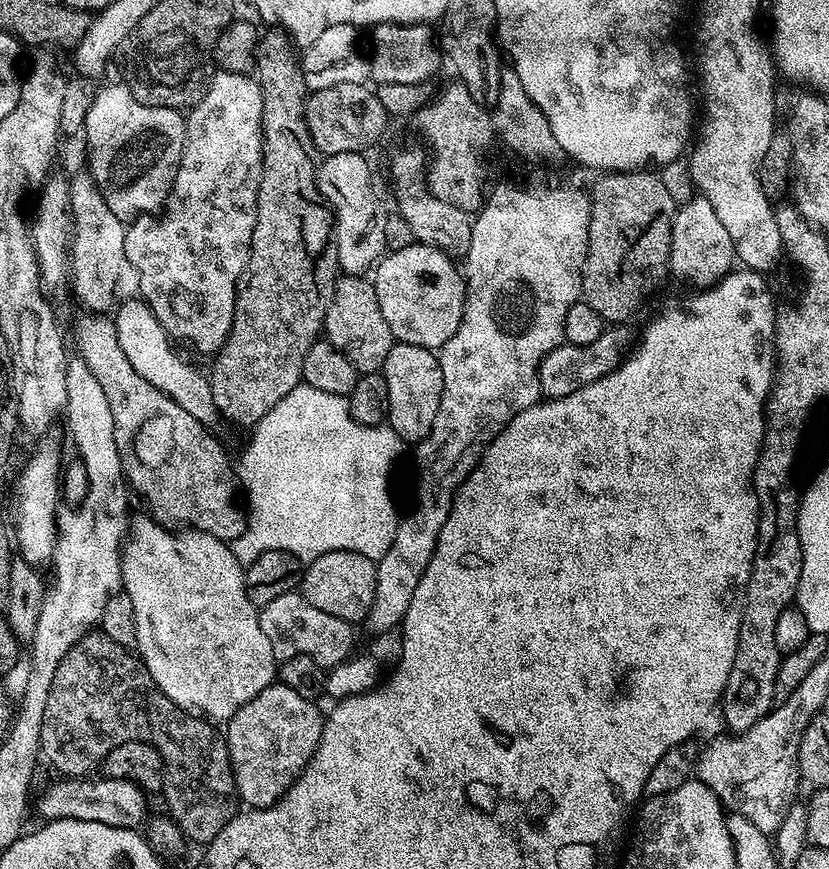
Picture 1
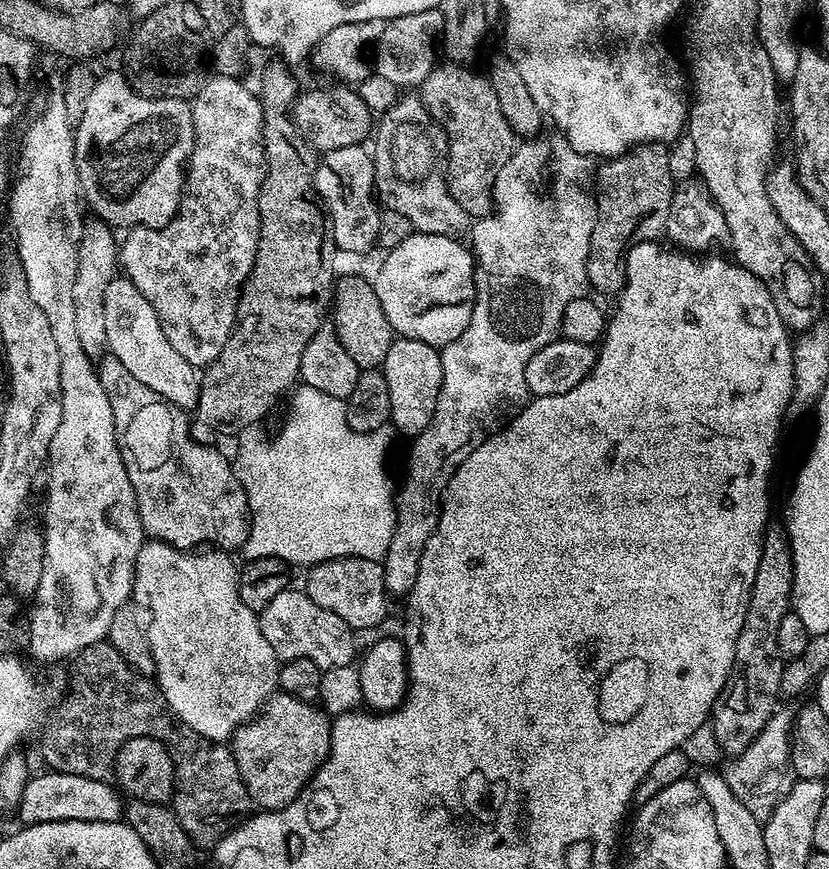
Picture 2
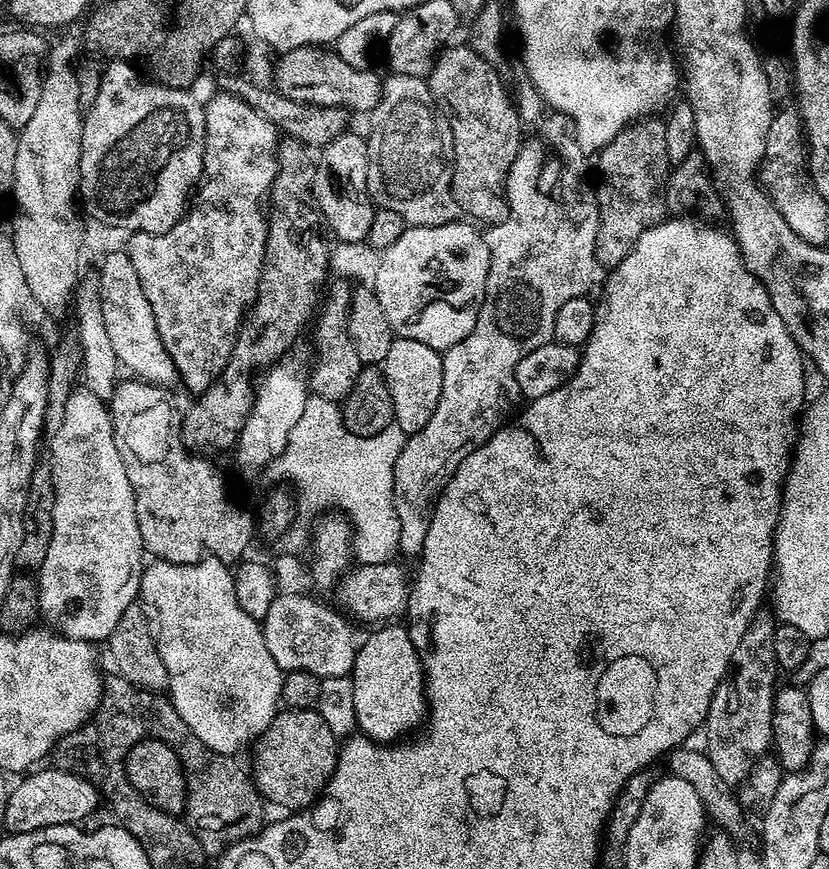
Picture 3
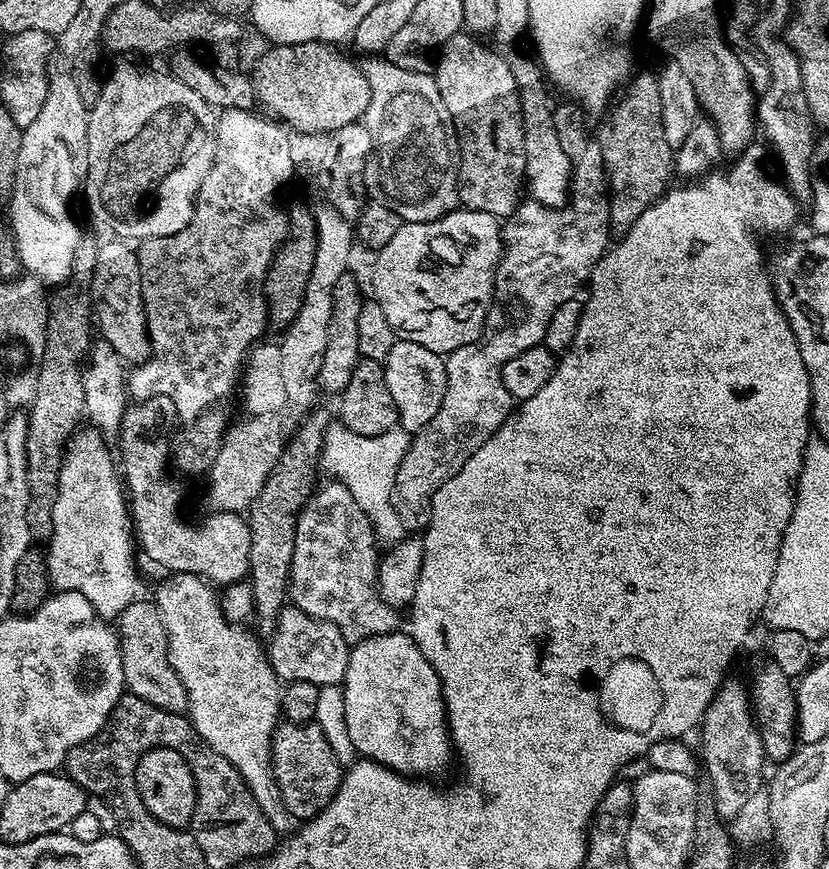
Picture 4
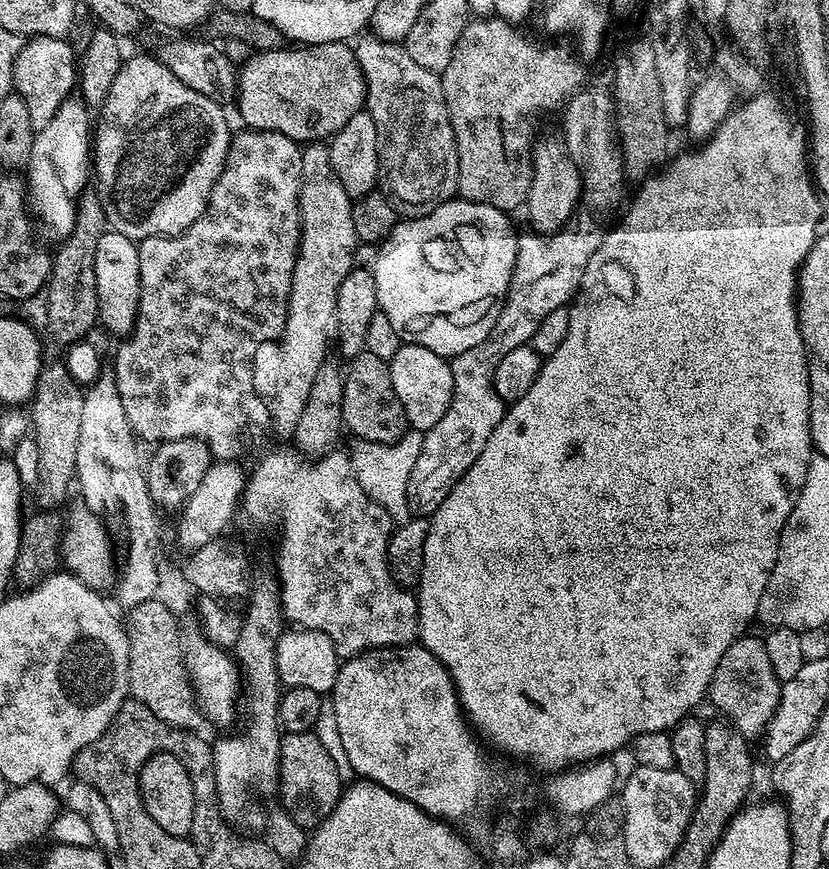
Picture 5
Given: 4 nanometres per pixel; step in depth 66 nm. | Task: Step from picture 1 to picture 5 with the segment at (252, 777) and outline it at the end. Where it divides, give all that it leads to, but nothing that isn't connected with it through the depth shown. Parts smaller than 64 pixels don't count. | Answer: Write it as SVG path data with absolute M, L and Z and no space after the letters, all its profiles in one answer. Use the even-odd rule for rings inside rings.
M315 731L287 733L280 741L280 791L282 807L305 830L315 830L336 809L342 795L342 781L334 759L322 746Z

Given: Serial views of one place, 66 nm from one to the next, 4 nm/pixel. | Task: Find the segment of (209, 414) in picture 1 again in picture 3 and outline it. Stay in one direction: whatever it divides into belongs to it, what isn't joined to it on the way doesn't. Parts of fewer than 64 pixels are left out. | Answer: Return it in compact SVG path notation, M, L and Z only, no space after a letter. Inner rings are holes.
M127 251L105 254L98 271L97 288L102 304L102 322L105 323L109 341L113 345L114 354L118 355L121 367L127 371L129 369L129 373L137 379L156 387L168 388L172 382L174 384L178 378L176 367L158 334L153 310L142 291L138 273L134 271L134 262L130 262Z

